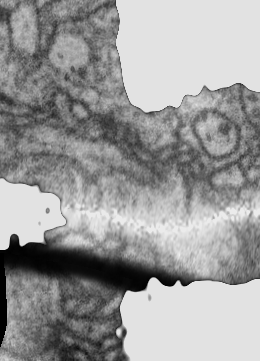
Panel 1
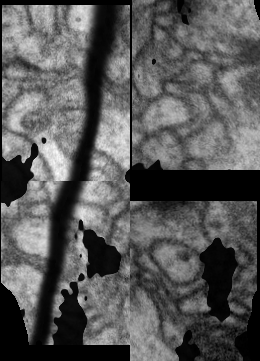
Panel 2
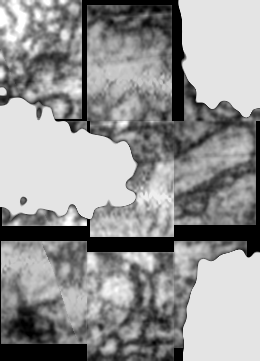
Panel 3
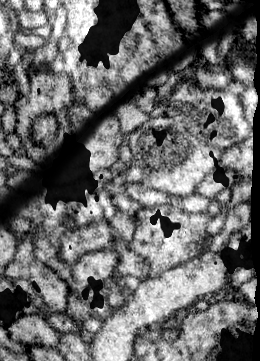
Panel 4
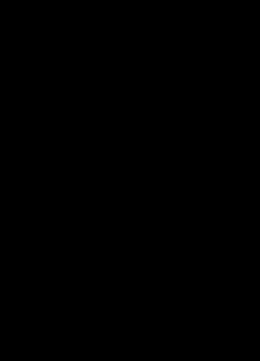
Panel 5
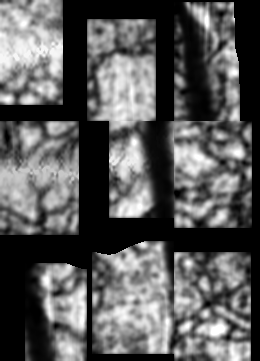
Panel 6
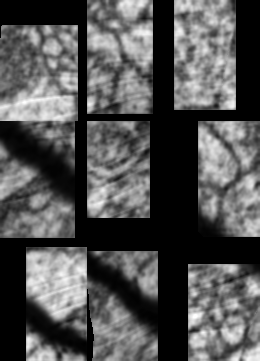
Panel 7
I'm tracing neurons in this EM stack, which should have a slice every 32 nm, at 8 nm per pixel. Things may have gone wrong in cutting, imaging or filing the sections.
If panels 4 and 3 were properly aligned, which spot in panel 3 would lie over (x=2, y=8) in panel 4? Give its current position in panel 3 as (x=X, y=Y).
(x=10, y=6)

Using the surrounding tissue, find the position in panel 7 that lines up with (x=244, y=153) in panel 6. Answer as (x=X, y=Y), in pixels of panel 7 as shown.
(x=243, y=134)

